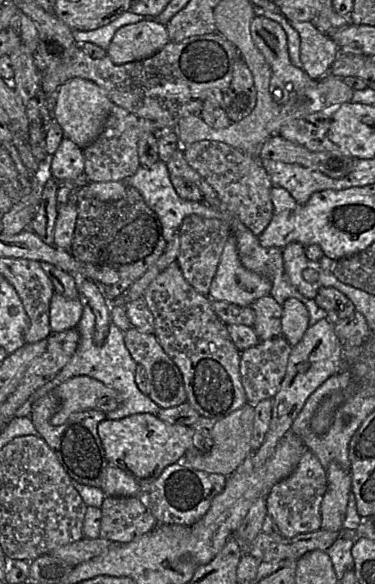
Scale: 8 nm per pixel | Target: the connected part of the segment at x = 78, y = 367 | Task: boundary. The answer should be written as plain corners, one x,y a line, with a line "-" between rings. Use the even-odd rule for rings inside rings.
83,305
82,318
77,327
80,334
80,341
76,352
54,378
41,388
37,389
30,396
30,398
16,411
16,416
29,417
32,405
36,400
52,392
57,386
76,376
92,377
120,393
122,397
121,405
116,410
105,413
106,420
119,420
140,413
149,413
157,416
161,408
148,396
144,395
136,384
135,372
138,364
131,357
125,346
124,332
114,324
110,324
105,342
101,345
96,345
93,338
95,325
96,317
93,310
91,307

